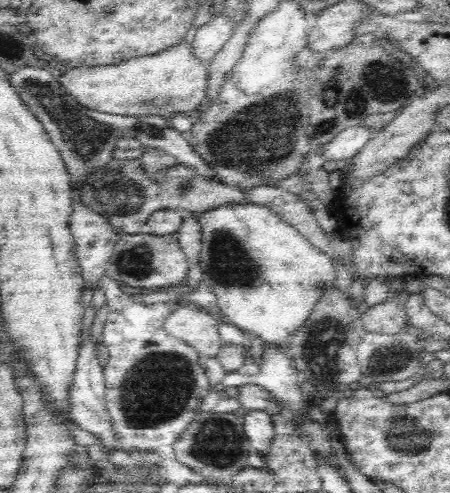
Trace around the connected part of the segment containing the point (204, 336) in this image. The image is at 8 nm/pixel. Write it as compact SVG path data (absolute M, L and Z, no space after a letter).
M176 306L164 321L164 332L200 354L200 358L214 358L222 347L218 335L218 315L210 316L205 310L191 306Z

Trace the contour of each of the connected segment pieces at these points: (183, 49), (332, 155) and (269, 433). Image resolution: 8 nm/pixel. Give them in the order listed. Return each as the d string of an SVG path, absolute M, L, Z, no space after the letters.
M187 37L180 44L148 58L140 56L120 64L72 68L64 76L59 74L58 81L61 88L88 110L111 115L162 117L171 124L172 118L188 115L198 108L200 102L204 100L208 86L208 65L194 56L191 42L191 38Z
M356 125L338 132L330 142L321 146L320 152L326 162L346 160L353 157L372 138L369 126Z
M252 410L243 418L243 429L251 447L262 456L267 455L268 447L274 436L272 416L264 410Z

